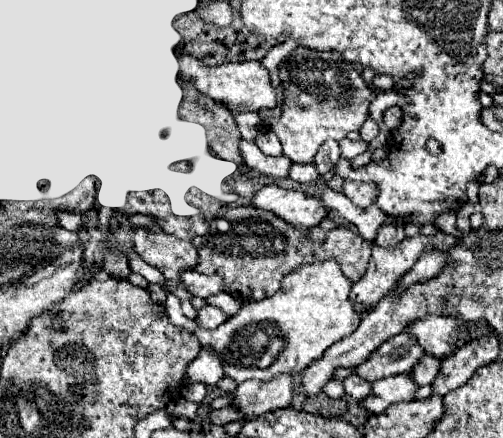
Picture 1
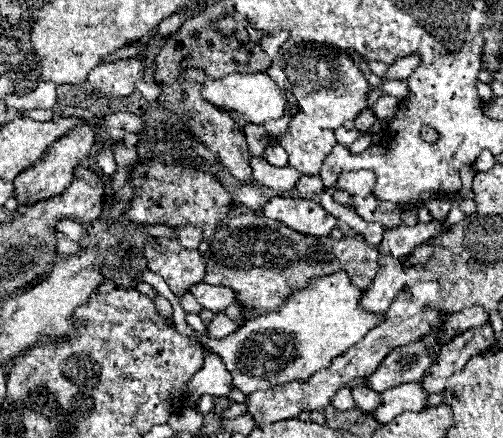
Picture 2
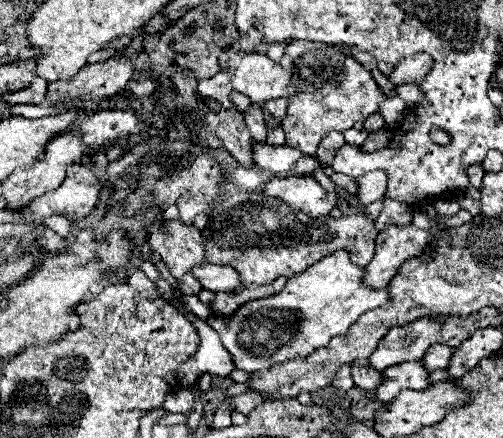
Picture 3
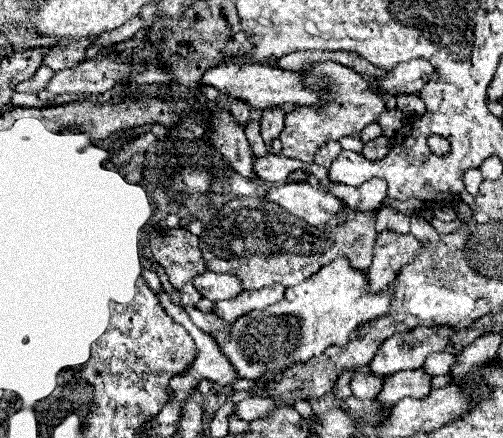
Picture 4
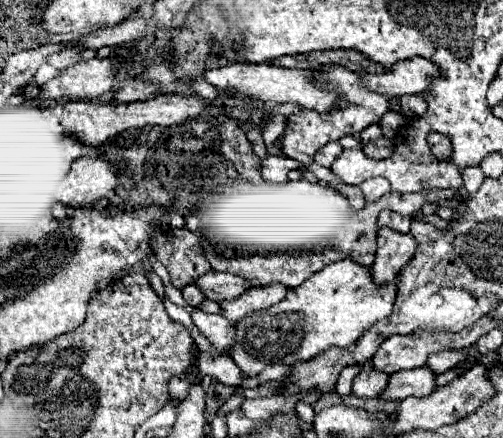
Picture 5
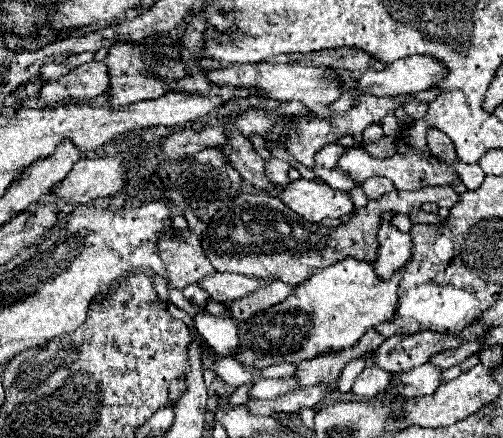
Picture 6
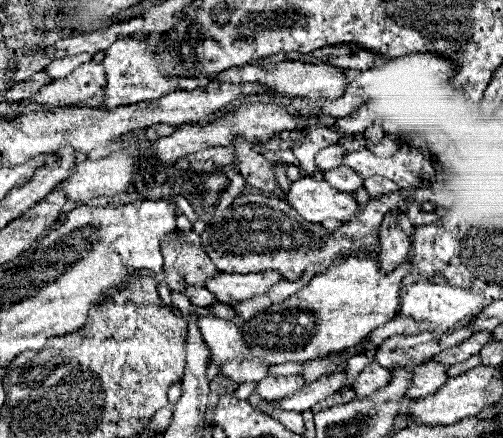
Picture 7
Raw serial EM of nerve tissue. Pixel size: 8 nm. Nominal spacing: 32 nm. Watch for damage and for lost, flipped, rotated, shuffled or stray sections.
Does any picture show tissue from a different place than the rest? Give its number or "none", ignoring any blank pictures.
none

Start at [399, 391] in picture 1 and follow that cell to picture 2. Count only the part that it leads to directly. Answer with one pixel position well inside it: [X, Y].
[408, 397]

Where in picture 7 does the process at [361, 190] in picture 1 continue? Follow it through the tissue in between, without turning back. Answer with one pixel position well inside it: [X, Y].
[376, 186]

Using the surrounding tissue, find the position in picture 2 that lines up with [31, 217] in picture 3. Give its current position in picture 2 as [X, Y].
[40, 219]

